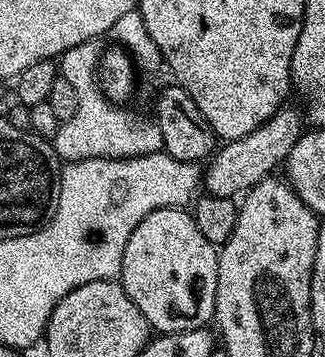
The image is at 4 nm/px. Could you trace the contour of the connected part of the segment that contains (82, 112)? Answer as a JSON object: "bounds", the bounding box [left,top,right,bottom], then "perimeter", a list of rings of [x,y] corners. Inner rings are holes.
{"bounds":[50,42,164,163],"perimeter":[[[95,42],[73,46],[59,56],[59,76],[76,91],[75,116],[59,124],[50,141],[61,162],[75,163],[90,159],[130,159],[164,149],[163,134],[157,122],[119,104],[111,102],[98,84],[100,49]]]}

